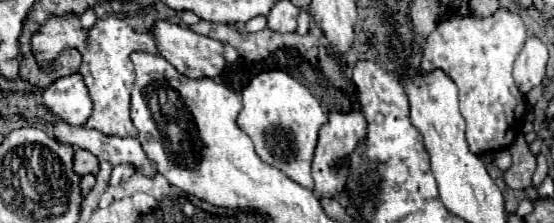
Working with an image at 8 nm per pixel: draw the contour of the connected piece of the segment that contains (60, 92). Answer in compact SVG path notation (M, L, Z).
M79 74L55 80L43 92L43 106L71 126L83 126L91 116L91 98Z

